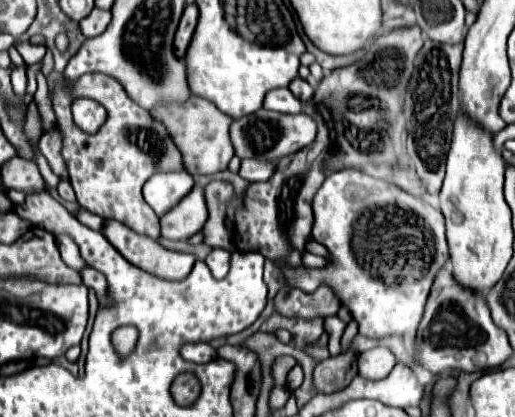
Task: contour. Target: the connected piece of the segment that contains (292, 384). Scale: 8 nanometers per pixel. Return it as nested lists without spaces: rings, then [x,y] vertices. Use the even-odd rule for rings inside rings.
[[[296,364],[296,366],[288,372],[288,380],[286,380],[286,388],[288,388],[290,394],[302,384],[302,378],[304,378],[304,374],[302,374],[302,366]]]

